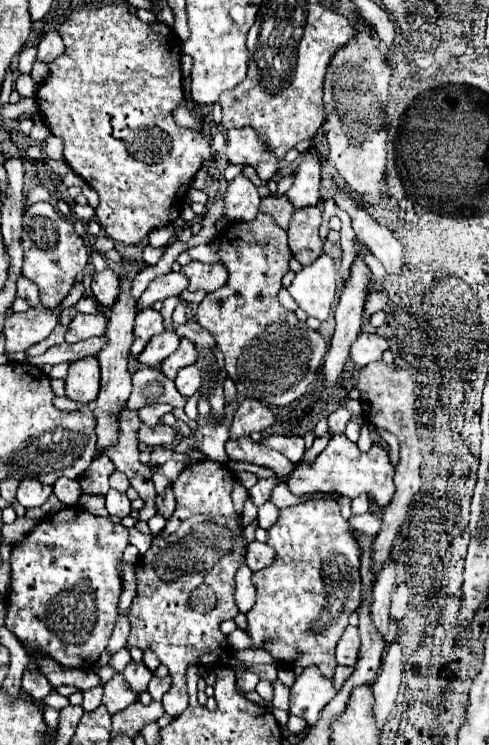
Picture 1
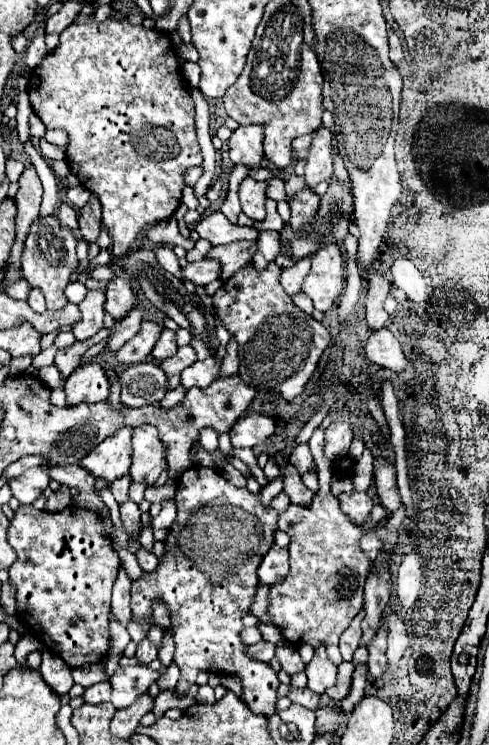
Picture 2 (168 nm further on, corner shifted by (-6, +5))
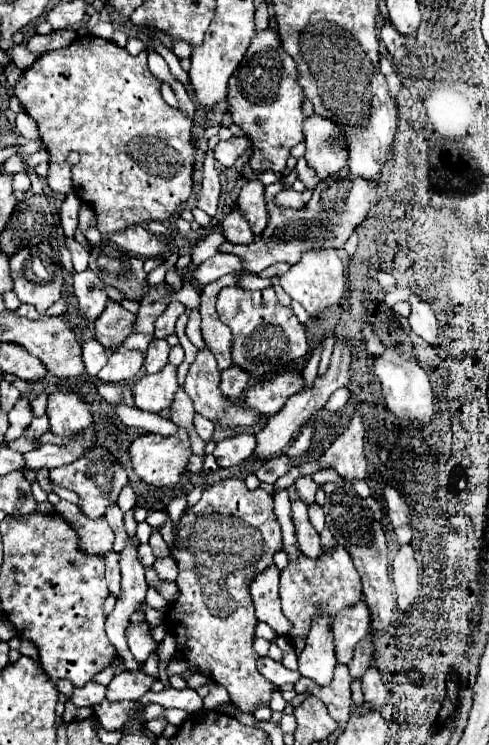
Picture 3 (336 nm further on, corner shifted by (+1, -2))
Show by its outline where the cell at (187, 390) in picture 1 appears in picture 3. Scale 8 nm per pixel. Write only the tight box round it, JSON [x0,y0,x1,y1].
[184,348,262,430]

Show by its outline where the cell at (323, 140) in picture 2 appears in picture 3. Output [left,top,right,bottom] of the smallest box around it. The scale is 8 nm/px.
[304,114,348,180]

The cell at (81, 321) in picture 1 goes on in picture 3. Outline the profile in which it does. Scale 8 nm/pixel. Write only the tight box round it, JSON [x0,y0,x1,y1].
[74,268,108,322]

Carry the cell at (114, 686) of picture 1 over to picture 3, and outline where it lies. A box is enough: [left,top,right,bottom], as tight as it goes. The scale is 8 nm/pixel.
[106,670,154,702]

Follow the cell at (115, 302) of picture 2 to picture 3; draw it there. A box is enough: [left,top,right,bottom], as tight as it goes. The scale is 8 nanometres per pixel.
[94,300,136,350]

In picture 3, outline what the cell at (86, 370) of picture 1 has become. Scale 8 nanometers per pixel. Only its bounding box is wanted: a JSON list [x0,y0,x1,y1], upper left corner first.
[46,390,92,436]

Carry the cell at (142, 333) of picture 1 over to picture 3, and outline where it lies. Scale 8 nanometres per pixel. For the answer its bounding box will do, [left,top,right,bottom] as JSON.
[98,346,144,384]

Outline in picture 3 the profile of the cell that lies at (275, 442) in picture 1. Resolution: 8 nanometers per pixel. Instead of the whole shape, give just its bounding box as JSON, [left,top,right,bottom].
[296,476,318,504]

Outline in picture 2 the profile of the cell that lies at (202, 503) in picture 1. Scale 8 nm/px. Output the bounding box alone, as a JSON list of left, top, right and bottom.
[131,467,277,717]

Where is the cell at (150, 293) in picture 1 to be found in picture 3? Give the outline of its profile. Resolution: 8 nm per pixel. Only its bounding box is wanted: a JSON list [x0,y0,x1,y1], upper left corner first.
[192,252,242,286]

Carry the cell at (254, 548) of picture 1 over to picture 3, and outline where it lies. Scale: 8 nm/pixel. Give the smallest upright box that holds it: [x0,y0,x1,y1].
[250,566,292,636]

